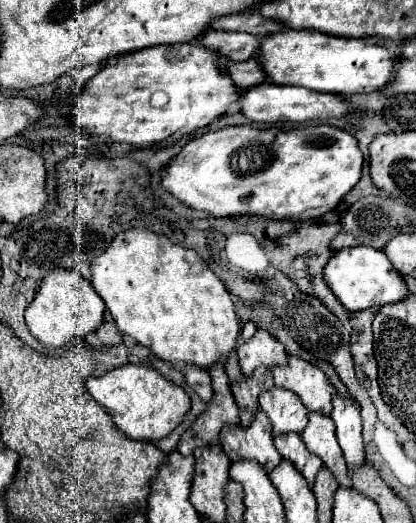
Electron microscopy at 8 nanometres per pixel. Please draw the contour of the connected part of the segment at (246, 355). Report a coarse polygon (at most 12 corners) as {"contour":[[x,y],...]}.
{"contour":[[265,330],[241,342],[239,356],[243,376],[259,366],[287,364],[283,344]]}

